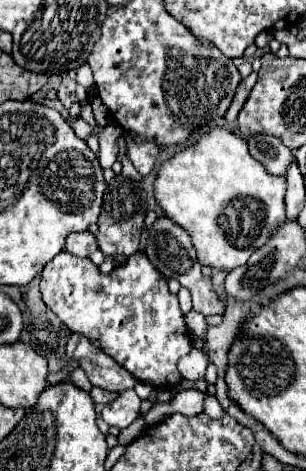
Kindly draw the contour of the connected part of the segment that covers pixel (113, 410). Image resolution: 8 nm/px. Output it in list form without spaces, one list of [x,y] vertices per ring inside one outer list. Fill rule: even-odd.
[[[125,390],[119,394],[115,402],[103,408],[101,416],[111,428],[125,430],[139,416],[139,404],[141,404],[141,398],[135,394],[135,390]]]

